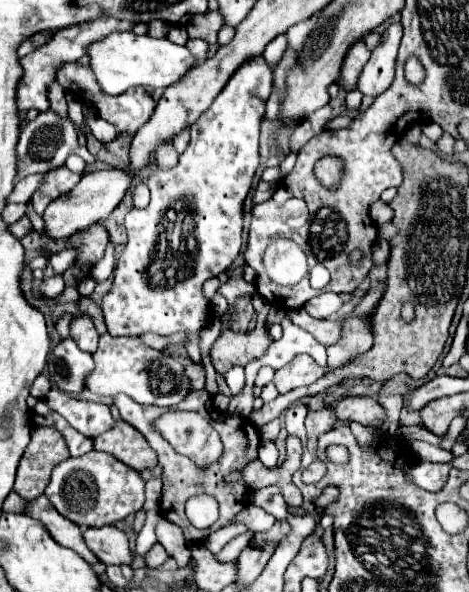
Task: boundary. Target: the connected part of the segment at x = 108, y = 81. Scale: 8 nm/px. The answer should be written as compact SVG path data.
M112 32L102 40L92 42L86 48L90 58L90 68L100 84L100 88L112 96L126 92L132 86L152 86L166 88L178 82L194 64L194 58L186 46L172 44L166 38L136 36L132 32Z

